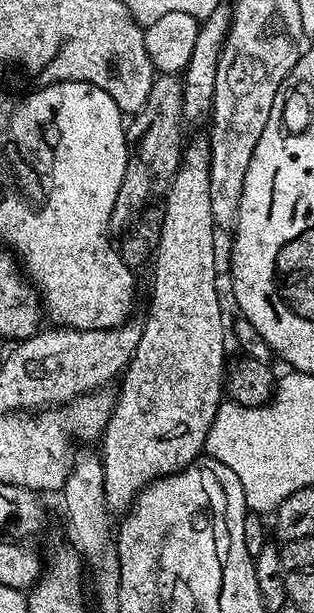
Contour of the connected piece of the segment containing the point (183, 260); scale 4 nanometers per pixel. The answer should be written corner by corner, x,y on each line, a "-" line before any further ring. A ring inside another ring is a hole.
200,136
183,147
180,167
168,186
168,193
163,195
162,209
162,236
150,266
152,299
148,302
148,315
142,318
142,340
138,340
136,355
122,375
116,407
102,435
106,504
112,512
131,510
144,487
167,474
186,469
204,454
206,436
226,394
226,318
224,322
220,294
216,291
218,227
214,212
210,212
210,144
207,137

